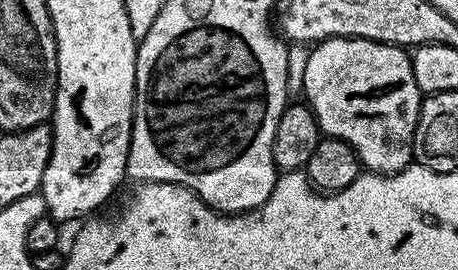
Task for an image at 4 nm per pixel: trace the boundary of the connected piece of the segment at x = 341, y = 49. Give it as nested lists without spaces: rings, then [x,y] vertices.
[[[333,37],[317,42],[310,49],[302,84],[305,104],[314,113],[325,136],[335,137],[353,147],[363,170],[398,173],[414,161],[414,136],[424,94],[416,83],[410,58],[411,54],[401,45],[385,45],[359,37]]]

